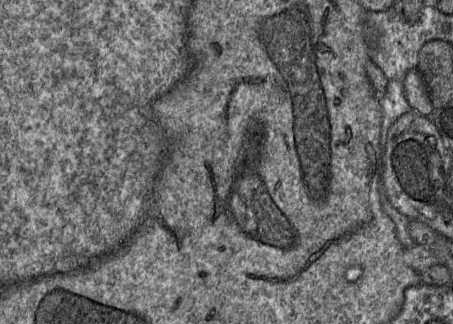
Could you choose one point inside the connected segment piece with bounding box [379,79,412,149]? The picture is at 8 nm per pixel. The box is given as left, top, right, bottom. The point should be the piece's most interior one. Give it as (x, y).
(394, 103)

